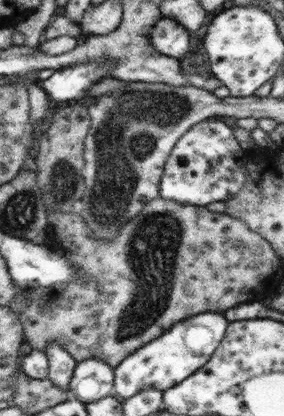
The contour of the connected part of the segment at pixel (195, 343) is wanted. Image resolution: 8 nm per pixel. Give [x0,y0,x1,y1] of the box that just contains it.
[114,311,228,399]

